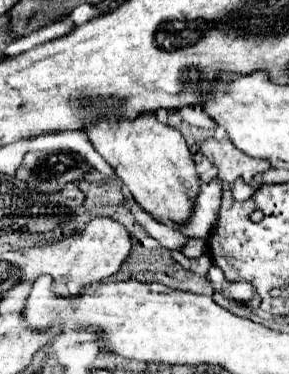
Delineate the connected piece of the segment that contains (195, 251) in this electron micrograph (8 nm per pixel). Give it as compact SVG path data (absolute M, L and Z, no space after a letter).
M187 237L187 243L183 245L183 255L193 259L193 257L201 257L203 251L205 251L205 239L199 239L199 237Z

